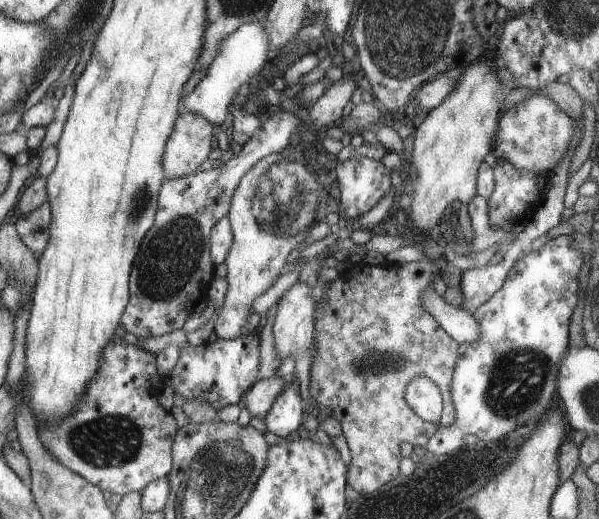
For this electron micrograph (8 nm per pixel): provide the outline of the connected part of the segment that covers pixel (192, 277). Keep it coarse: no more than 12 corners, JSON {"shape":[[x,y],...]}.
{"shape":[[279,109],[209,170],[162,184],[121,326],[173,332],[209,290],[210,231],[293,139]]}

